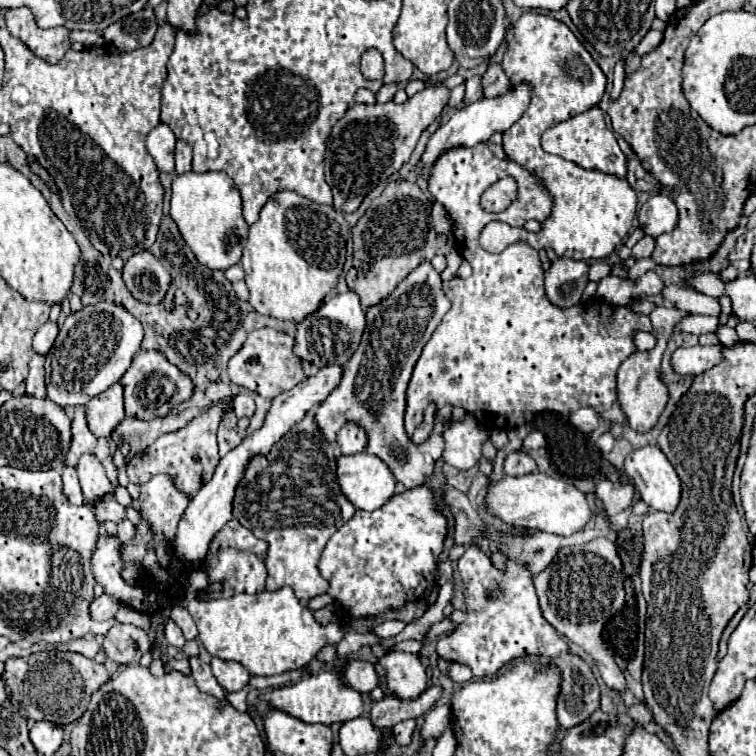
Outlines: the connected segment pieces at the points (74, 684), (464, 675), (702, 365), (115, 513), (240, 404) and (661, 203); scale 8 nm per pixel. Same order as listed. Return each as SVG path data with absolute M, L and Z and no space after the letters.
M52 650L52 652L38 652L38 654L30 654L24 658L8 658L4 662L4 672L2 672L2 680L6 682L6 692L8 698L12 700L12 704L16 704L18 712L26 718L26 720L48 720L52 724L64 726L70 724L74 720L78 720L84 710L88 708L90 696L108 680L108 672L102 664L84 658L78 652L60 652L60 650Z
M452 664L450 666L450 674L448 674L454 682L458 682L458 684L466 684L470 678L472 678L472 670L468 668L468 666L464 666L464 664Z
M692 346L692 348L676 348L670 358L670 366L676 374L696 376L712 368L722 360L720 346Z
M108 492L104 496L100 496L100 500L96 500L94 504L94 514L96 520L114 520L120 522L126 514L124 514L124 506L118 504L118 500L114 498L114 492Z
M242 392L242 394L238 394L234 398L234 412L236 412L238 418L242 418L242 416L252 418L254 410L256 410L256 406L254 406L254 400L252 400L252 396L248 392Z
M654 194L648 202L642 204L638 210L638 222L646 236L660 236L666 232L672 232L678 224L678 210L670 196Z

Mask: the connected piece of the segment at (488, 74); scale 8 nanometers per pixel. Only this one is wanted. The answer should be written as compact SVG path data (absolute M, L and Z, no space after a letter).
M490 64L488 66L488 70L482 76L482 88L484 88L486 98L496 98L496 96L502 96L504 92L508 92L510 80L504 74L500 64Z

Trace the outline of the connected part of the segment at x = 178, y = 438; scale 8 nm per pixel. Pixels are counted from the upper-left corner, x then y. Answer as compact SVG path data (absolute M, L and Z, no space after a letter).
M234 396L222 398L216 406L204 410L202 414L198 414L184 428L180 428L176 432L162 434L142 454L130 458L130 462L128 462L130 482L142 484L142 482L148 482L154 474L172 474L172 476L176 476L178 488L188 492L190 496L194 496L212 478L214 468L216 468L216 464L220 460L218 444L216 444L216 430L218 430L218 424L220 424L222 416L232 408L232 398Z

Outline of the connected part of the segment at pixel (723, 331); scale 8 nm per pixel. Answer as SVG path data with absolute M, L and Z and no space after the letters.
M722 326L722 328L716 332L716 335L719 342L722 342L724 346L732 346L732 344L736 344L736 342L740 340L738 334L736 334L736 330L730 328L730 326Z

